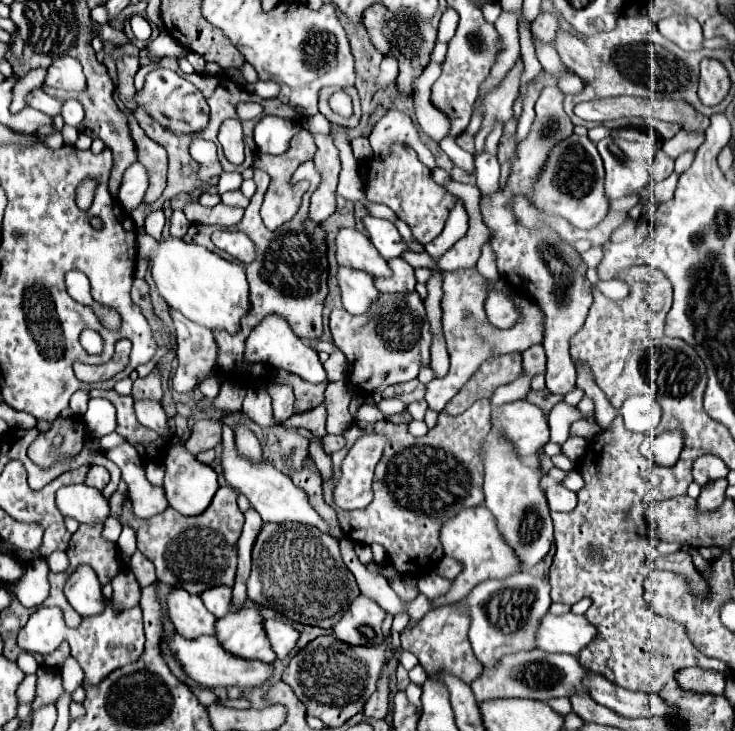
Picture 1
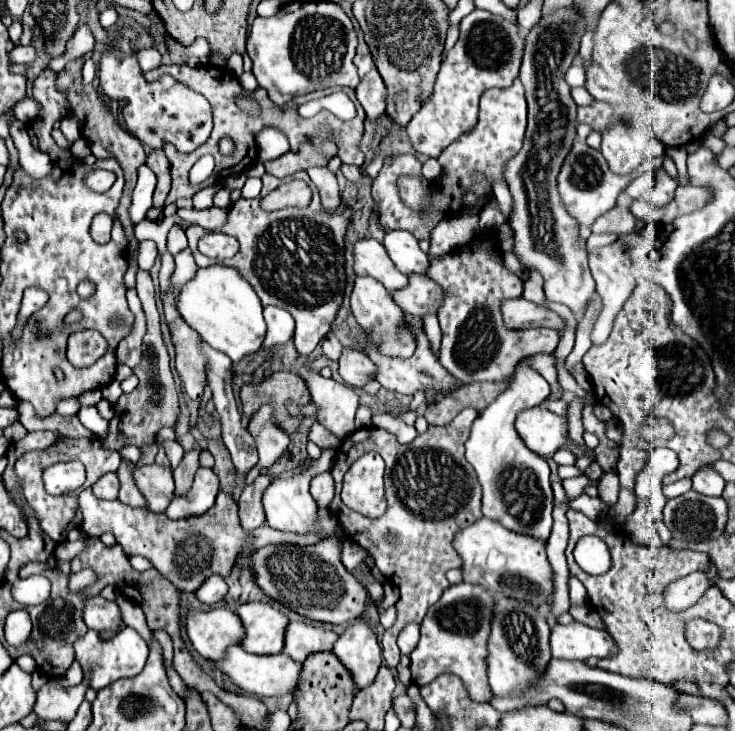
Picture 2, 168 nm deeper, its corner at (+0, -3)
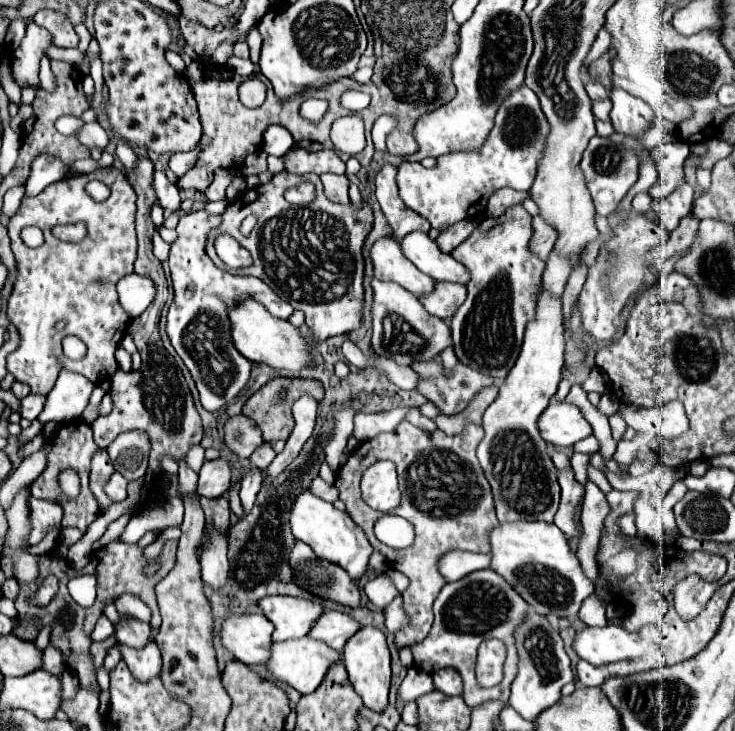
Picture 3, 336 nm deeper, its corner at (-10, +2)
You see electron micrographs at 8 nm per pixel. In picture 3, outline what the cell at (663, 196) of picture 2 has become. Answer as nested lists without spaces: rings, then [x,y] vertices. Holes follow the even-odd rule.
[[[684,183],[666,199],[654,203],[656,217],[668,233],[678,227],[680,219],[692,213],[692,197],[694,197],[694,189],[688,183]]]

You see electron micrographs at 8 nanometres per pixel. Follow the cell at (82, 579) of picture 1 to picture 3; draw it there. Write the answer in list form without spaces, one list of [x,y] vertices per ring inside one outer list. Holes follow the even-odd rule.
[[[132,619],[128,623],[120,621],[116,625],[116,637],[118,637],[118,643],[128,645],[132,649],[144,649],[144,645],[148,645],[148,641],[152,641],[150,625],[142,623],[138,619]]]

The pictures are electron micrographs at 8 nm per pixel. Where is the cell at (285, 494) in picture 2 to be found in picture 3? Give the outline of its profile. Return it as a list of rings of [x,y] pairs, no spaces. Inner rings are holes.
[[[304,491],[296,497],[296,503],[292,507],[292,517],[290,517],[292,533],[298,541],[306,543],[312,547],[312,551],[326,561],[332,561],[346,569],[354,581],[362,579],[362,575],[368,569],[368,559],[374,551],[370,541],[366,539],[364,531],[354,525],[354,521],[348,517],[348,513],[334,509],[332,503],[326,503],[318,497],[314,497],[310,491]]]

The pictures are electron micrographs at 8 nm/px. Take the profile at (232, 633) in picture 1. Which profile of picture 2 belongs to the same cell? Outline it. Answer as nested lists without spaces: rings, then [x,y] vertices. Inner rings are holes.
[[[254,602],[238,606],[236,614],[244,626],[244,638],[240,646],[250,654],[278,654],[284,648],[284,628],[288,618],[272,604]]]

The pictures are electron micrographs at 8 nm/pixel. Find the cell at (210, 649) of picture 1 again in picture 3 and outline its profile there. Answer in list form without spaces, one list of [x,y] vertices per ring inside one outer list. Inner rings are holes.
[[[300,637],[300,639],[292,639],[292,641],[274,643],[272,655],[270,655],[266,667],[278,681],[288,683],[290,687],[294,687],[296,691],[306,695],[306,693],[312,693],[320,687],[328,669],[340,659],[342,659],[342,653],[336,653],[332,647],[324,645],[322,641],[316,641],[312,637]]]

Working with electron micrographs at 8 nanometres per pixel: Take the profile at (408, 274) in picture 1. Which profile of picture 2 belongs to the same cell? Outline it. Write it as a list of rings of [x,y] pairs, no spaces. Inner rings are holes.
[[[408,274],[408,286],[390,292],[394,302],[408,314],[426,316],[436,312],[442,302],[442,290],[424,274]]]

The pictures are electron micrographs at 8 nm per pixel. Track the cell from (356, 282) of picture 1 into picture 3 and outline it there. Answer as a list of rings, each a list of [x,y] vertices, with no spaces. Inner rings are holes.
[[[372,281],[374,289],[374,305],[372,305],[372,347],[380,357],[392,359],[398,365],[412,365],[414,361],[430,361],[440,359],[440,353],[450,347],[452,335],[448,325],[430,315],[420,299],[412,293],[408,293],[404,287],[392,283],[392,281]]]

